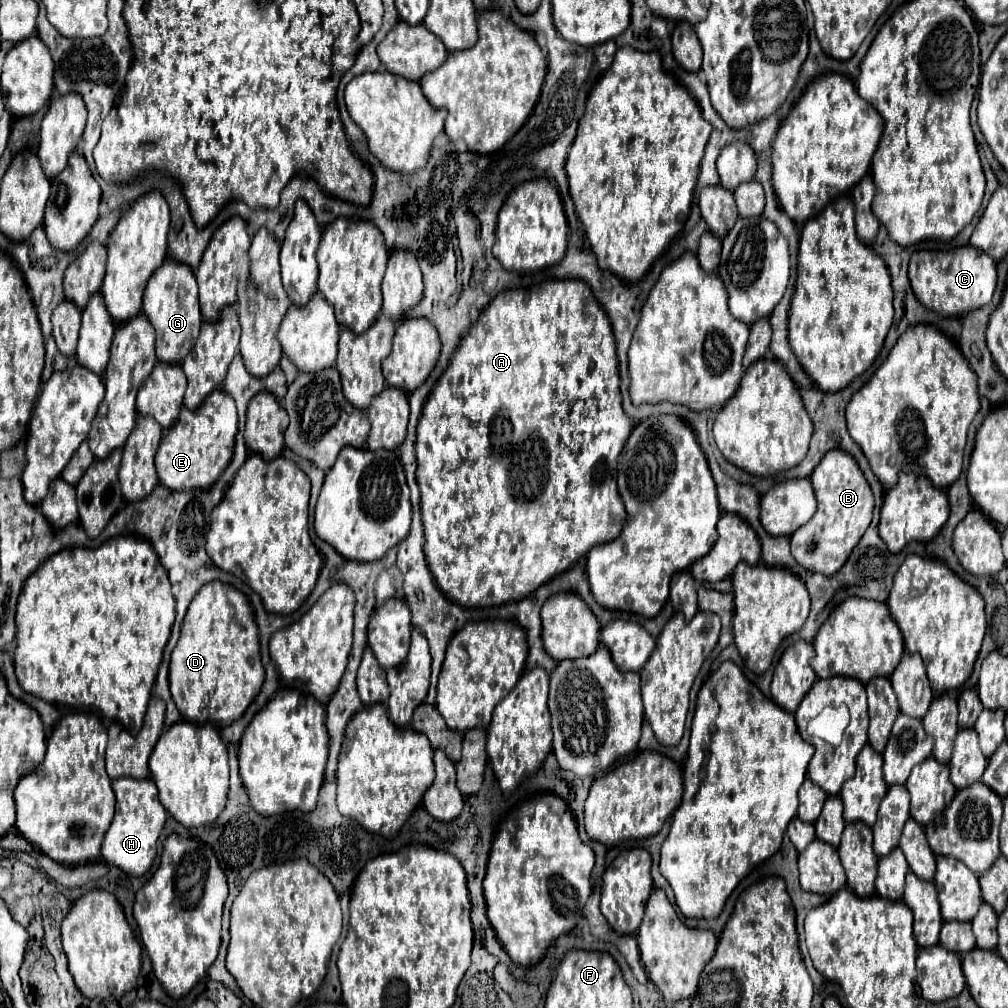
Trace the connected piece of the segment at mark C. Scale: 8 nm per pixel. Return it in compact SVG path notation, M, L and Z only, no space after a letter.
M957 246L949 252L941 250L919 250L913 252L909 262L909 280L919 302L941 316L963 316L973 308L981 308L991 302L997 270L995 260L987 256L983 250L975 250L973 246Z

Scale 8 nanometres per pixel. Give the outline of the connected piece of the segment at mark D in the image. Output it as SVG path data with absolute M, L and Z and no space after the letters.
M211 582L201 588L201 592L193 598L191 608L187 610L179 642L173 648L169 664L169 684L173 700L185 720L191 720L195 724L221 724L219 728L223 728L223 724L227 726L235 722L239 716L243 716L243 712L247 710L247 706L257 696L263 684L257 624L243 592L223 582Z

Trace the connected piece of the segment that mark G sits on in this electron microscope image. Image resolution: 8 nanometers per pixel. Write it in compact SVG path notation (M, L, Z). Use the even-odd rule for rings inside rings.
M167 258L151 276L147 284L147 292L143 294L143 314L151 320L155 332L157 332L157 360L169 362L169 364L181 364L183 356L191 350L191 344L195 344L195 336L199 336L201 326L201 312L199 312L199 300L197 300L197 282L193 276L193 270L177 262L173 258ZM187 290L187 298L181 302L179 292Z

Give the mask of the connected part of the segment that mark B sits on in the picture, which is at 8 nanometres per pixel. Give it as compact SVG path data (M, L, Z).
M843 450L827 452L811 474L811 482L817 496L817 512L791 536L791 554L805 570L831 576L845 564L851 550L871 524L873 492L857 460Z

